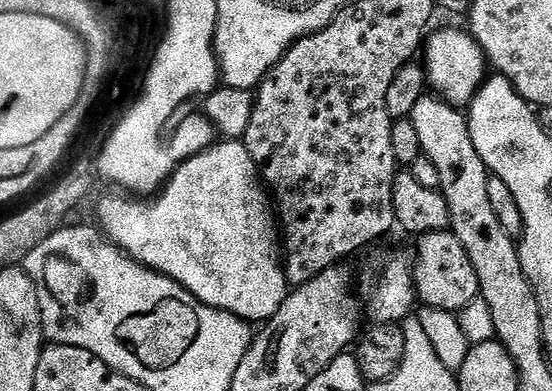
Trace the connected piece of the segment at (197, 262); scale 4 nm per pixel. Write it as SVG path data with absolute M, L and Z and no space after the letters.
M219 140L209 149L179 164L178 169L170 174L170 180L162 186L160 192L153 199L135 199L133 196L123 195L118 191L110 192L114 193L108 194L98 205L99 222L97 221L97 224L100 226L101 232L109 240L113 241L122 252L129 257L133 257L139 266L154 269L157 273L162 273L166 277L172 278L173 281L180 283L187 289L193 297L203 301L205 305L228 311L232 315L242 318L247 323L255 323L254 321L265 323L269 321L272 315L276 315L276 311L284 303L288 292L284 257L280 252L280 229L276 224L276 213L272 208L271 198L259 178L256 163L252 159L252 155L248 155L245 144L241 140Z

